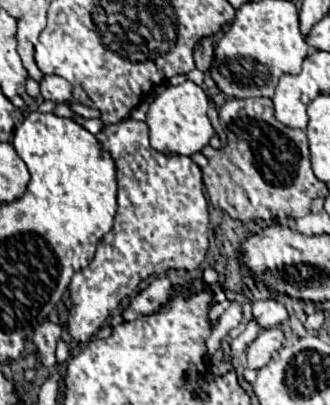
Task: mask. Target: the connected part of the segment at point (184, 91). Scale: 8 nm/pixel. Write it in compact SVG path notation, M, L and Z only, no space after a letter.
M192 81L166 87L152 103L146 115L150 127L150 145L156 151L174 151L178 155L192 155L202 151L212 137L212 123L208 119L208 97Z

